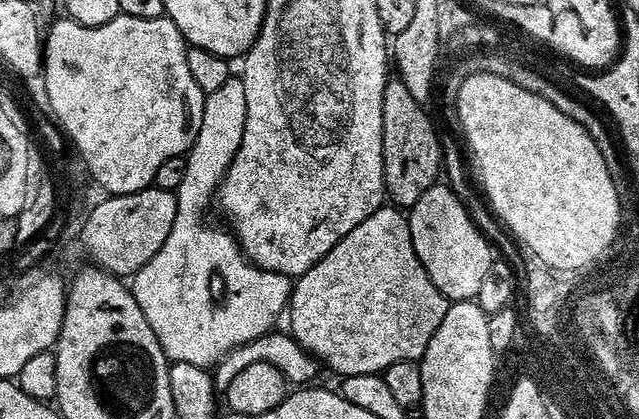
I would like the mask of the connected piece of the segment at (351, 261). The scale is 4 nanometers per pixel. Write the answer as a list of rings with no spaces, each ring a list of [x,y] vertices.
[[[383,205],[375,213],[371,213],[371,217],[367,217],[367,221],[355,225],[355,229],[351,229],[351,233],[347,233],[347,237],[339,240],[320,261],[311,265],[311,269],[307,269],[302,275],[296,276],[289,292],[287,308],[289,327],[287,326],[287,331],[308,355],[312,355],[317,360],[318,364],[325,366],[326,363],[331,370],[338,371],[338,376],[344,377],[355,373],[380,375],[391,365],[395,365],[395,361],[420,360],[422,353],[427,349],[427,345],[435,333],[435,329],[439,329],[439,321],[443,321],[443,313],[447,313],[449,305],[450,301],[432,283],[431,277],[424,271],[419,257],[416,256],[415,246],[412,245],[408,218],[396,206]]]

